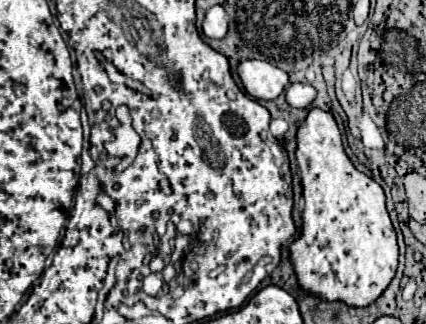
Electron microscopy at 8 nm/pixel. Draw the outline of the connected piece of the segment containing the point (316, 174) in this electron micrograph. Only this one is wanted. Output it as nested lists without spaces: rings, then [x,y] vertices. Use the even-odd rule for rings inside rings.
[[[312,108],[296,132],[298,174],[304,188],[304,214],[300,236],[288,246],[290,264],[304,292],[314,292],[328,302],[344,302],[350,308],[366,308],[374,304],[388,288],[398,266],[396,232],[384,204],[382,186],[370,176],[358,172],[346,156],[340,140],[340,130],[330,112]]]

